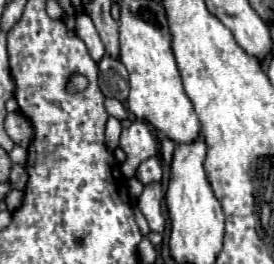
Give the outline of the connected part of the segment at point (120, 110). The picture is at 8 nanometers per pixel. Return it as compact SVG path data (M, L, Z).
M105 98L105 108L109 112L109 116L115 116L117 120L125 120L127 118L127 110L123 108L123 104L115 98Z

